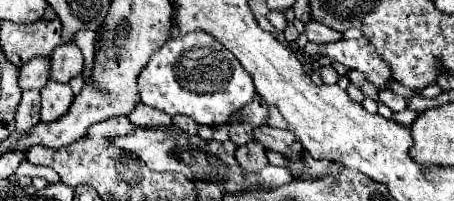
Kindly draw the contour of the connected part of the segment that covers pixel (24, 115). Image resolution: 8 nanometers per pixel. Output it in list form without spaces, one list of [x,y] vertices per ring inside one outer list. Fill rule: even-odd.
[[[26,90],[22,92],[22,100],[16,108],[16,130],[28,132],[38,122],[40,122],[40,92]]]

